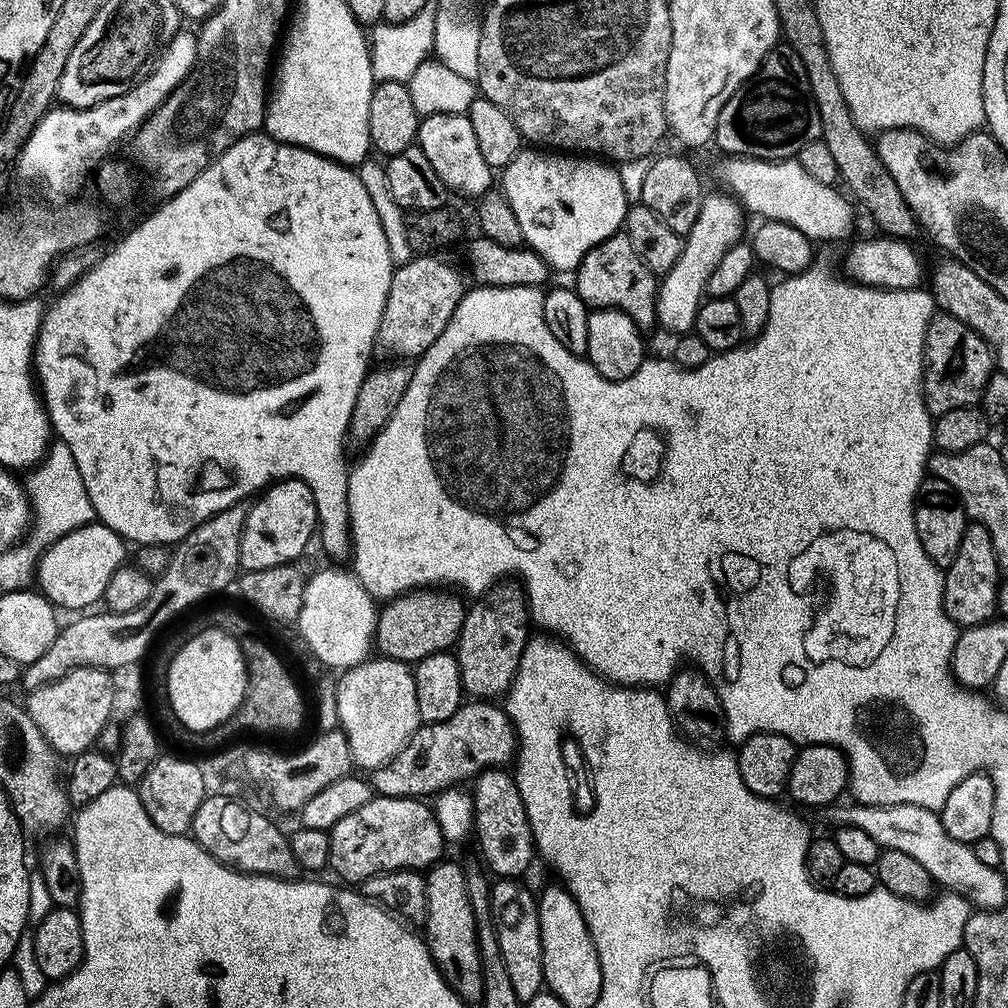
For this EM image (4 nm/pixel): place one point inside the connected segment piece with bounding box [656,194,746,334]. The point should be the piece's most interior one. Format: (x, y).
(720, 223)

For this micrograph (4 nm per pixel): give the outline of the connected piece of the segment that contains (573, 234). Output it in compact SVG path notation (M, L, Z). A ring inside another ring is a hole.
M521 150L517 152L516 156L509 162L509 164L502 169L502 176L504 176L504 185L502 191L504 197L510 202L510 210L514 210L514 218L518 218L518 226L522 226L522 234L524 235L524 244L527 247L535 250L540 257L548 264L549 269L560 272L571 273L573 270L580 267L582 258L594 246L598 246L603 240L609 240L610 237L617 235L624 227L624 219L628 216L628 209L630 207L630 199L624 193L624 180L615 172L611 163L605 162L600 158L577 158L572 154L557 154L552 150Z

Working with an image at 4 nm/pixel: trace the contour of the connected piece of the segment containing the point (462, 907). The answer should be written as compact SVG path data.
M441 862L427 869L426 882L426 925L428 952L436 964L436 969L444 975L448 987L464 1001L465 1005L479 1005L484 993L484 983L480 973L480 948L476 944L476 916L470 910L470 894L466 894L468 881L465 869L456 864Z

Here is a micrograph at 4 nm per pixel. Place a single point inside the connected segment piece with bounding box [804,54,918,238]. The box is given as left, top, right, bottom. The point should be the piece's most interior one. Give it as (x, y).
(861, 170)

